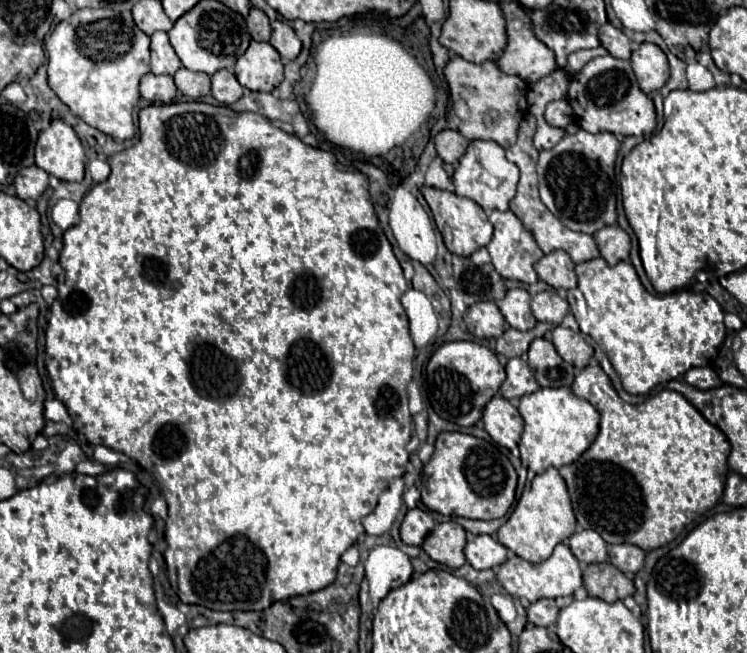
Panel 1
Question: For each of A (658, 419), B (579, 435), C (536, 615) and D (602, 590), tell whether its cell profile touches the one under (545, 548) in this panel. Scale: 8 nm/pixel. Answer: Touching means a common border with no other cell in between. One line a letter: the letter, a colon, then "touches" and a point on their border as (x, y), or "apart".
A: touches (569, 497)
B: touches (547, 468)
C: apart
D: apart

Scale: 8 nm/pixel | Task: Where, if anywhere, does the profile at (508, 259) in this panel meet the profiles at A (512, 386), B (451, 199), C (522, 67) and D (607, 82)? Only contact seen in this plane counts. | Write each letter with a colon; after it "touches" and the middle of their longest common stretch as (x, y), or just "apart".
A: apart
B: touches (492, 229)
C: apart
D: apart

